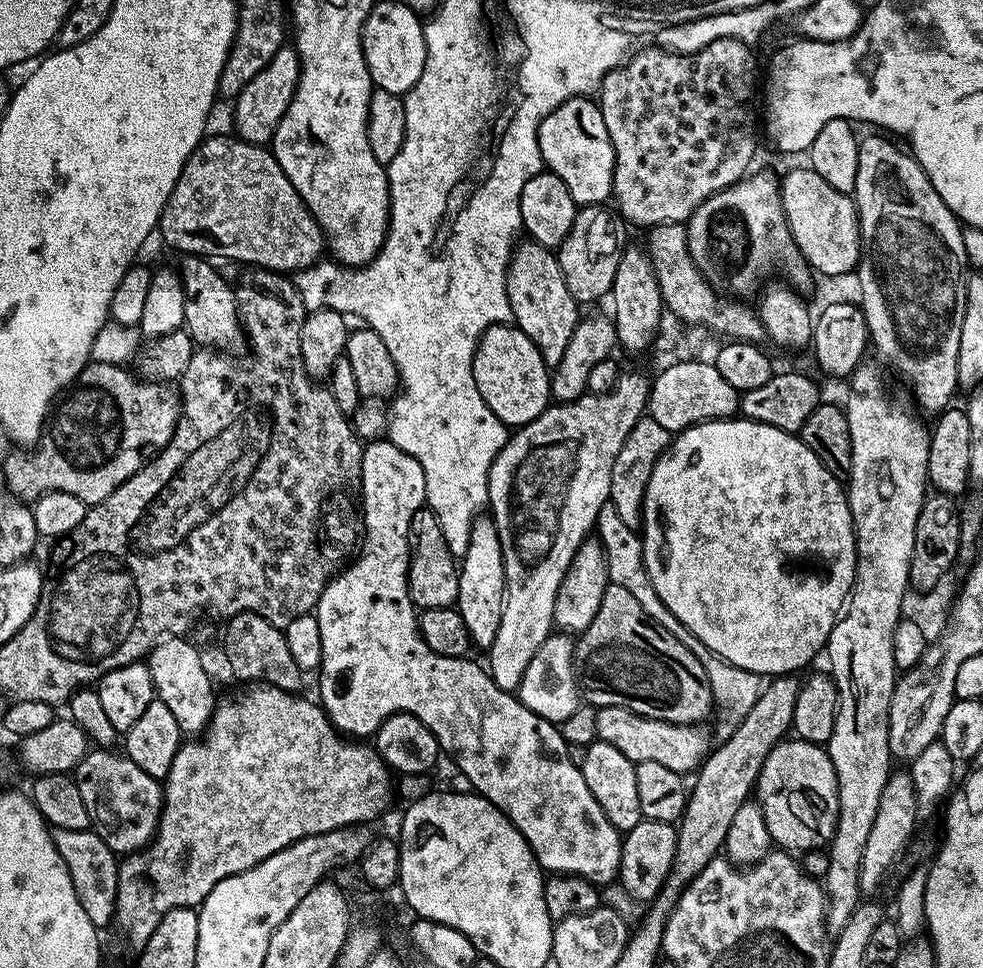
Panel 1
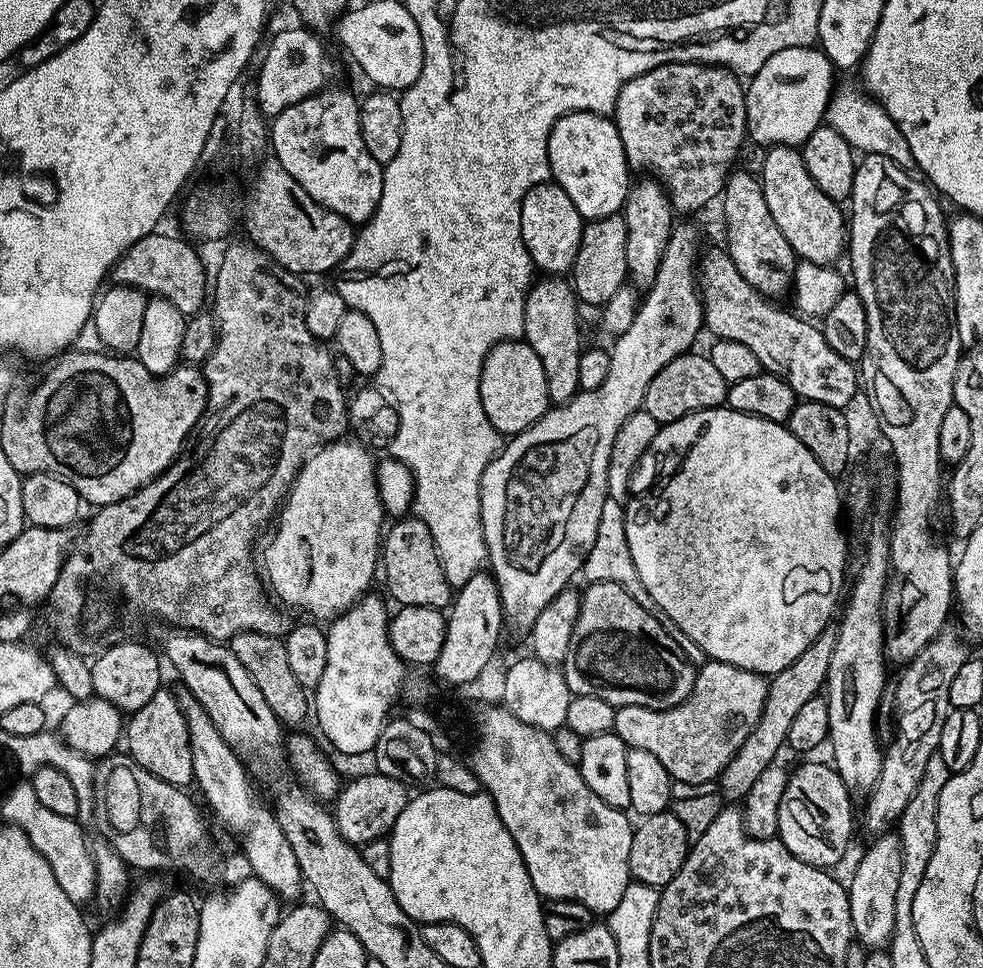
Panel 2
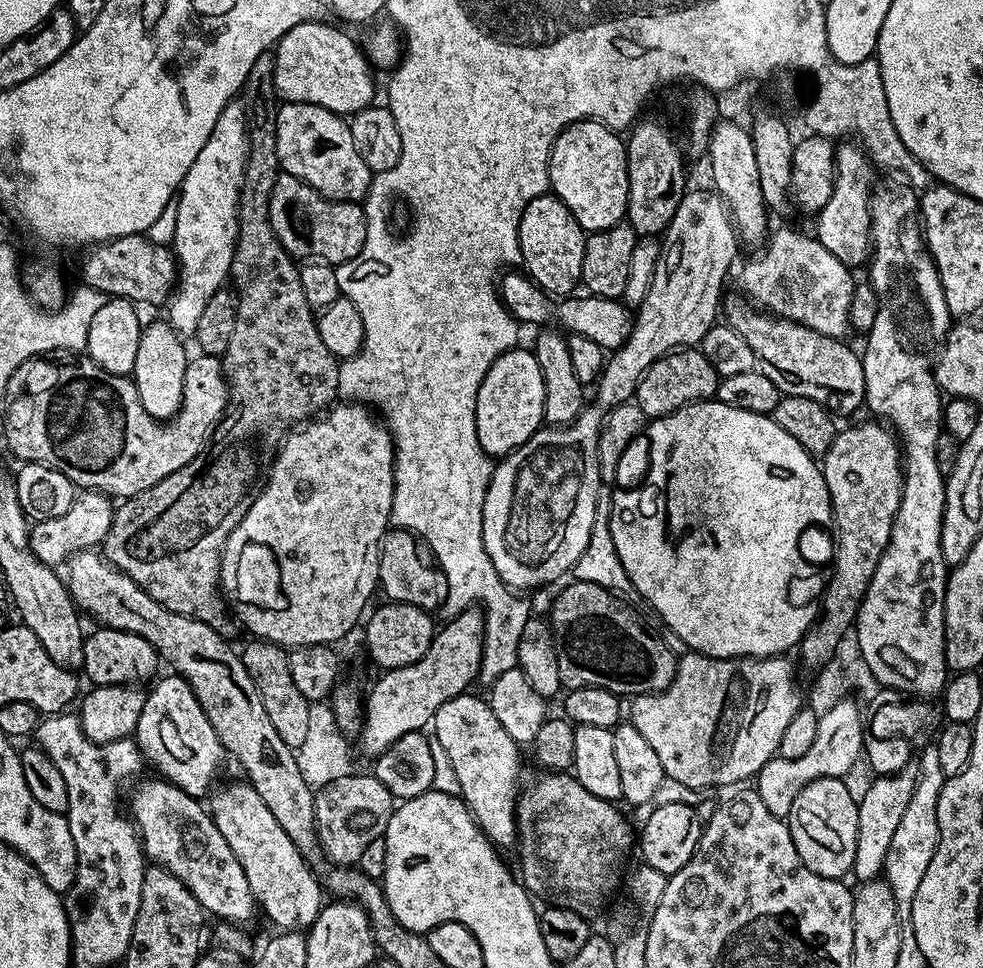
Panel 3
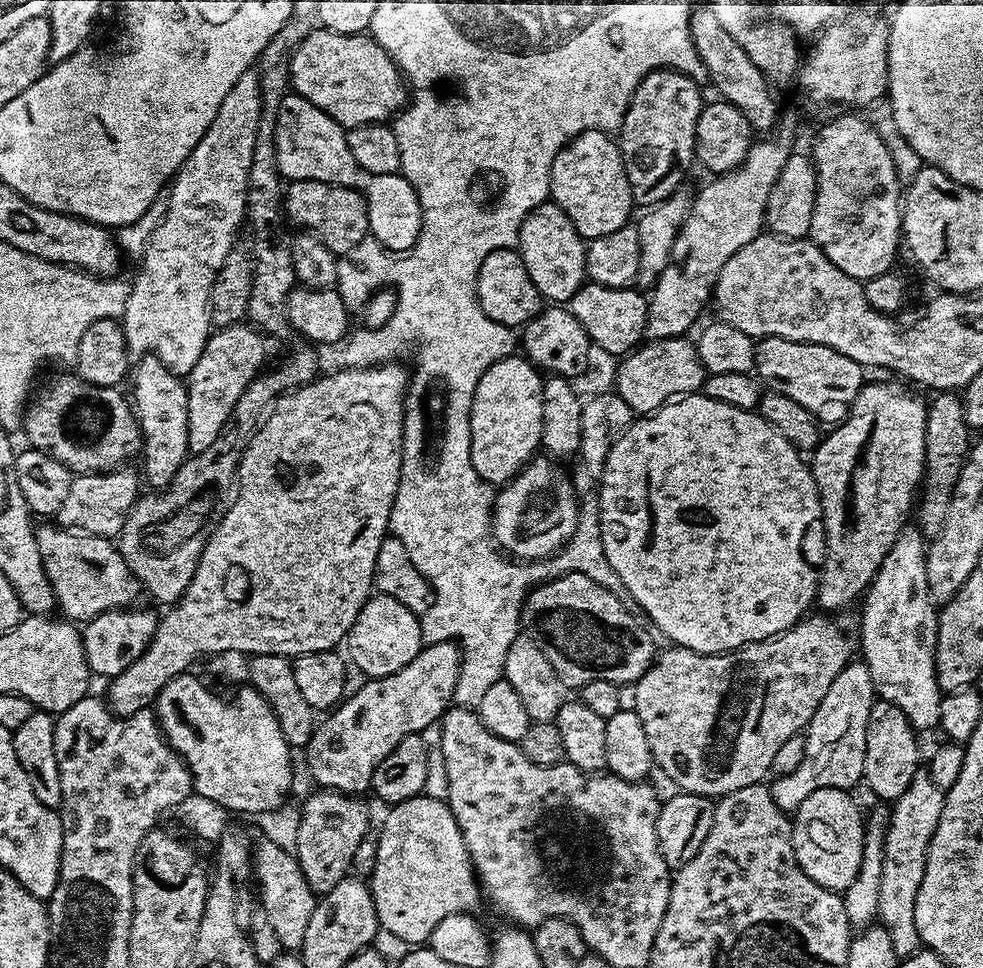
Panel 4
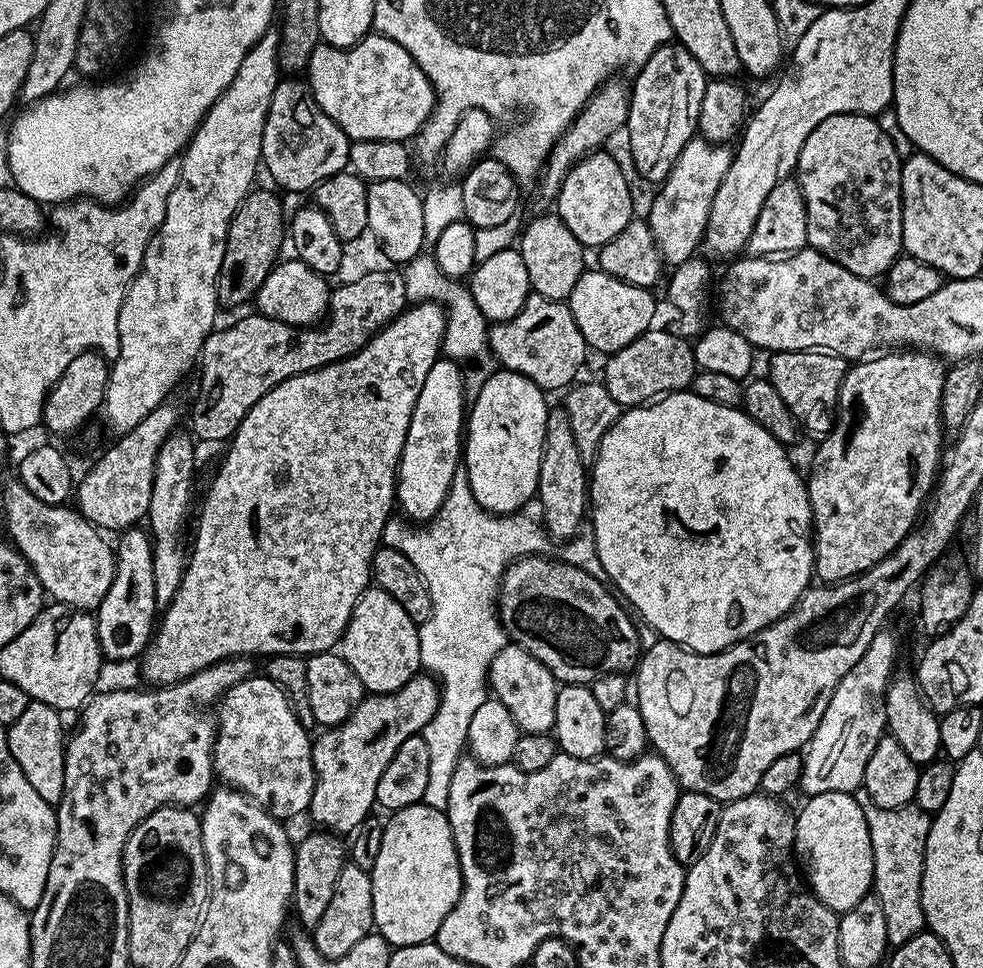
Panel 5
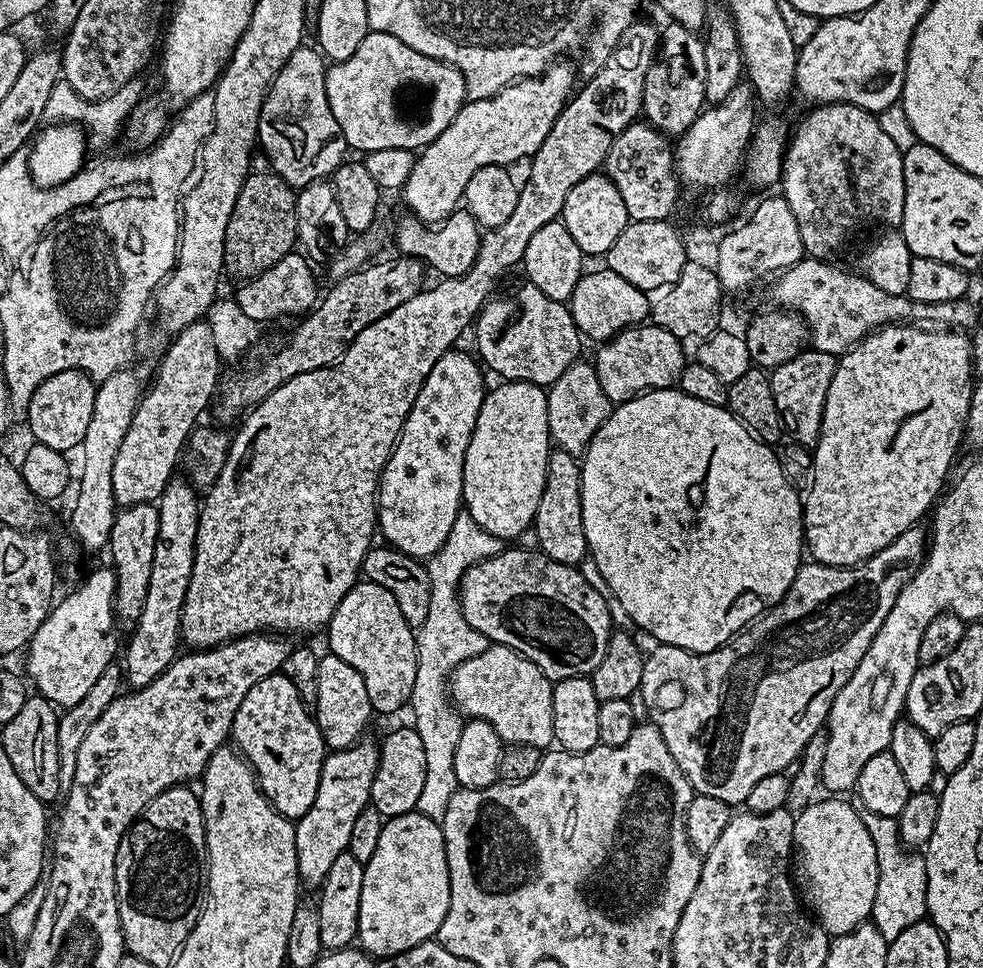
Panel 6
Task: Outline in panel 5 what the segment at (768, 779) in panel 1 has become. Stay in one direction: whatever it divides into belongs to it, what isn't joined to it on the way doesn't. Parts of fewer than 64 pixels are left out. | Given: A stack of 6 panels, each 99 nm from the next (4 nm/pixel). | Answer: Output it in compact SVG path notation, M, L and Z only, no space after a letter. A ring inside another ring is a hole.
M827 792L807 797L803 802L804 809L796 816L795 855L802 865L806 884L811 892L832 912L843 914L858 906L858 902L862 902L862 898L872 892L874 854L870 846L870 830L866 826L864 808L858 806L855 795L851 792Z

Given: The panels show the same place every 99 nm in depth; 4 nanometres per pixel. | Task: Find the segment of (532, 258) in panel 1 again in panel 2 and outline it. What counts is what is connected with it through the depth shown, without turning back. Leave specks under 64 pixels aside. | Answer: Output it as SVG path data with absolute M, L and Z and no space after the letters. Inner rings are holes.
M540 278L524 300L523 339L538 354L542 374L546 374L546 394L553 405L573 400L580 387L580 312L576 293L564 278Z

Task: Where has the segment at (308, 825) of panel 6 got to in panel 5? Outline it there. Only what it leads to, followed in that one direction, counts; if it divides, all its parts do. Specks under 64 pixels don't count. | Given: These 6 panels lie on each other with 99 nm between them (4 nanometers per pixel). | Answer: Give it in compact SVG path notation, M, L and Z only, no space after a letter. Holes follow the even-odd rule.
M417 674L406 681L396 692L382 692L365 695L360 704L342 723L335 728L324 728L321 736L312 741L312 765L316 775L316 785L307 815L325 832L333 834L351 834L362 821L369 819L371 808L376 804L378 778L386 770L394 750L406 742L406 738L423 733L424 727L434 718L440 704L440 685L428 674Z

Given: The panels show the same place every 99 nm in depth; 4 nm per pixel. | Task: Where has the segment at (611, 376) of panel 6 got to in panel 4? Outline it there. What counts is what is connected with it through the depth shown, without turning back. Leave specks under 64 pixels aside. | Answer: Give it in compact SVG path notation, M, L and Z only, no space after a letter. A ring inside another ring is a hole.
M684 336L669 340L648 340L628 352L616 368L616 395L630 406L633 414L651 414L665 404L682 396L699 393L704 387L706 373L695 343Z

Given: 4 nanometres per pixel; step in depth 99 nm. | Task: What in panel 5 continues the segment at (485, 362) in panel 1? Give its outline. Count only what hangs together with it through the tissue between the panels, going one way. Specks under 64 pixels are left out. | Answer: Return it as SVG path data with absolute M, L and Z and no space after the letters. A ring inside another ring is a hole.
M496 370L484 379L484 385L467 409L462 468L468 473L474 498L486 511L495 512L497 516L519 513L519 508L531 496L533 499L537 495L538 474L546 438L546 418L550 411L550 403L544 396L547 396L545 389L538 387L520 372Z

